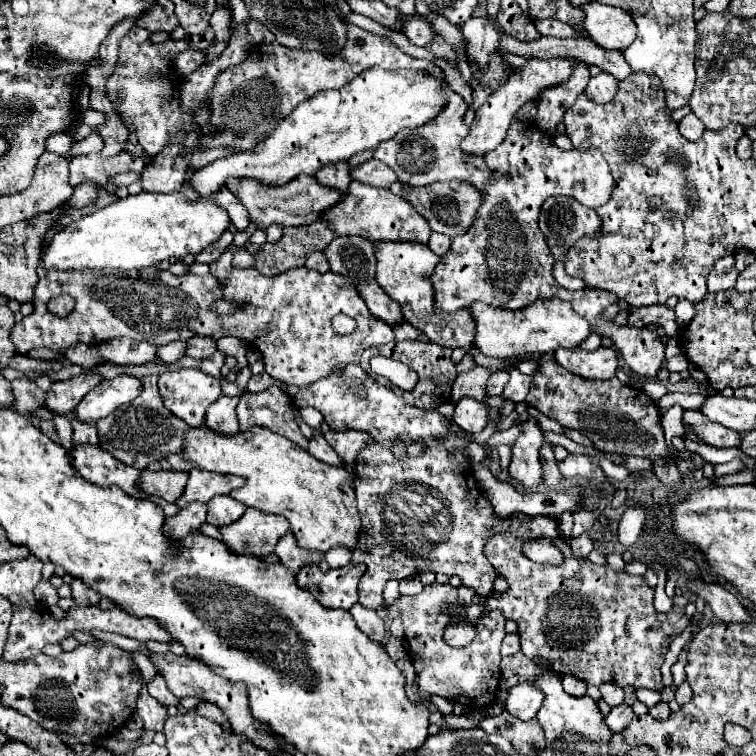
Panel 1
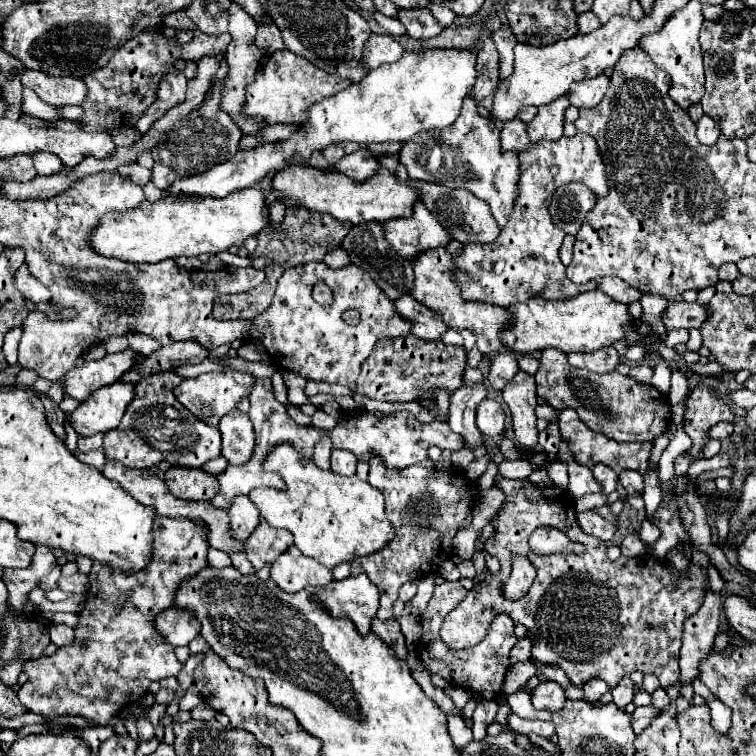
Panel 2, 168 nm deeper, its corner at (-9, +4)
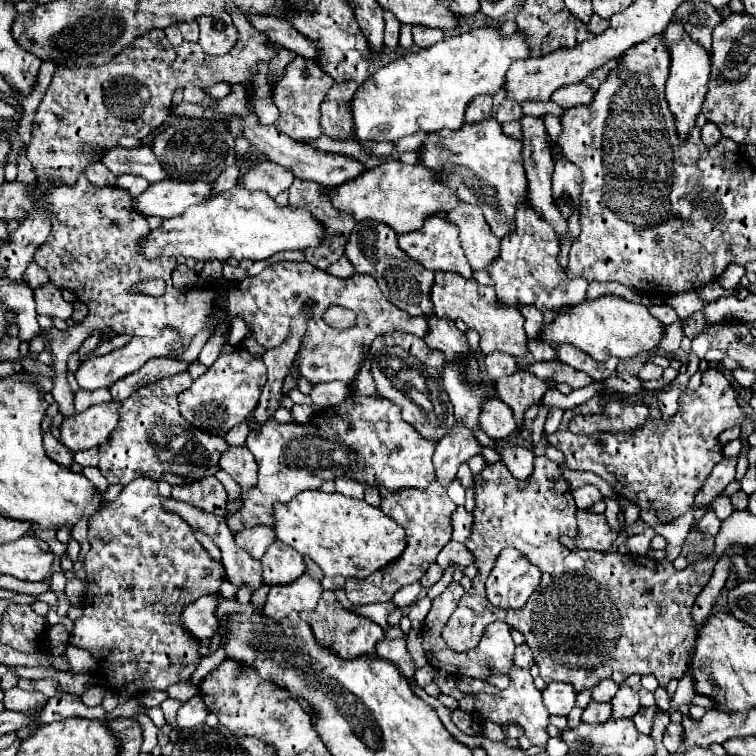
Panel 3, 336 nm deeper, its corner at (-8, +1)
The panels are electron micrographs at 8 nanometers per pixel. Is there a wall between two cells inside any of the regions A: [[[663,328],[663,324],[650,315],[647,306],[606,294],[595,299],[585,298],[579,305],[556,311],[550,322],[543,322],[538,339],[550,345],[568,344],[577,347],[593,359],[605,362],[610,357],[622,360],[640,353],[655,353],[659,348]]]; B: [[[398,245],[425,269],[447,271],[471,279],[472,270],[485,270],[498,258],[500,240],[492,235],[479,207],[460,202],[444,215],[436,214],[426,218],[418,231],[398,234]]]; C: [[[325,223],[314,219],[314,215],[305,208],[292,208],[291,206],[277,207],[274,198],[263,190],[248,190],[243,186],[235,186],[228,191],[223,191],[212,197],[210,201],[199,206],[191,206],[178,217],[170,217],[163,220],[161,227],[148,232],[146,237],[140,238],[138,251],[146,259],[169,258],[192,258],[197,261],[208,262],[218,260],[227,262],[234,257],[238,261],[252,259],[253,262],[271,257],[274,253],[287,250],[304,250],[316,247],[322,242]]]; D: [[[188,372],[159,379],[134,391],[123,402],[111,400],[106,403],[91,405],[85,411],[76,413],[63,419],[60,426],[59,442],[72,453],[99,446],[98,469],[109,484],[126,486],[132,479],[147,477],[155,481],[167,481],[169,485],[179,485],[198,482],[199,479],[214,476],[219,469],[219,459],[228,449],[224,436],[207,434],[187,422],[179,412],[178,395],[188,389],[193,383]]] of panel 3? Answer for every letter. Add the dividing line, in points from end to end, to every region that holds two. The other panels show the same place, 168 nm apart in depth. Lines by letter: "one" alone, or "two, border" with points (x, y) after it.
A: one
B: two, border (443, 215), (457, 229), (460, 247), (472, 269)
C: one
D: two, border (121, 402), (118, 410), (118, 422), (100, 446)

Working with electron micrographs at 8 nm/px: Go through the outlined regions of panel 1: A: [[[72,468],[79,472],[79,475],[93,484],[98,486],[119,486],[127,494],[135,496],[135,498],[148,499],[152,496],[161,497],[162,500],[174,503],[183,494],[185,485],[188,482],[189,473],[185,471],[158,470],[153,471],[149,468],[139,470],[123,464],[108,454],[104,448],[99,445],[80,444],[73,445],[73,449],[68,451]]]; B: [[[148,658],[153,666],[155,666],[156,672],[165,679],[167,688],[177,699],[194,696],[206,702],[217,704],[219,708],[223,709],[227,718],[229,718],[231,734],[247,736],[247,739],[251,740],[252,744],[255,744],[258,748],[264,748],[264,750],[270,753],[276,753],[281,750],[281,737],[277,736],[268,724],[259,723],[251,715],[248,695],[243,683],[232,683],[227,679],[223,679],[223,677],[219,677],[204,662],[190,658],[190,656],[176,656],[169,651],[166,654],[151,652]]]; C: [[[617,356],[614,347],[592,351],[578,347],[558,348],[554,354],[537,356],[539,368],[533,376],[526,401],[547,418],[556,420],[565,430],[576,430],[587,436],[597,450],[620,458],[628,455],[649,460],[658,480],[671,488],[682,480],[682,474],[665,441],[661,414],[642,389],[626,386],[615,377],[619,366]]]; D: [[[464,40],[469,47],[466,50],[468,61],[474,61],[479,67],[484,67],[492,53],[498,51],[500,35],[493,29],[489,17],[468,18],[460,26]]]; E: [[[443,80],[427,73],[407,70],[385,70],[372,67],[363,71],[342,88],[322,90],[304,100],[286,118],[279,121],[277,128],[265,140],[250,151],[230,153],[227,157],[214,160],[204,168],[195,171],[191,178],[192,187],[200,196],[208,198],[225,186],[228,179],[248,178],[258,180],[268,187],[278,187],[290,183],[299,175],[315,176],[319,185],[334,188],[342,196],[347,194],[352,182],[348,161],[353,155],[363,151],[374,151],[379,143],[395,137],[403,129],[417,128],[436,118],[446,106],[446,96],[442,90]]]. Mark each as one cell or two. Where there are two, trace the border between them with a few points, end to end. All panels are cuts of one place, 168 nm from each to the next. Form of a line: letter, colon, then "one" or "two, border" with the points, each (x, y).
A: two, border (140, 471), (135, 486), (148, 497)
B: one
C: two, border (554, 354), (554, 359), (557, 362), (571, 372), (583, 377), (589, 379), (614, 377)
D: one
E: two, border (347, 161), (328, 163), (313, 175)

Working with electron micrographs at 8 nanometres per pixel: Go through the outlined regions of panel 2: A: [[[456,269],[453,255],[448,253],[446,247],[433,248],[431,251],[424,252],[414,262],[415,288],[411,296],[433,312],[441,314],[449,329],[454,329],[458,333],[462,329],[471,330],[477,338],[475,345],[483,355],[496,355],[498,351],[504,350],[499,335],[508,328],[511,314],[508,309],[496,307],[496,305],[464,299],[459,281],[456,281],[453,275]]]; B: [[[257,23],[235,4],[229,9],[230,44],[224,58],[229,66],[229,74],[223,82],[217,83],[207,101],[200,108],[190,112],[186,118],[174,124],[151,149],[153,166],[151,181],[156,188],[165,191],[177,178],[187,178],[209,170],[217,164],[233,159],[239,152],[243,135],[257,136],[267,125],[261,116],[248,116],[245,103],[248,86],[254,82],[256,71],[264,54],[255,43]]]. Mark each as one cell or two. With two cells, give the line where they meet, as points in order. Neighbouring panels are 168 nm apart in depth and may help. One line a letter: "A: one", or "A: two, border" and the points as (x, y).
A: one
B: two, border (222, 82), (220, 89), (221, 110), (243, 134)

